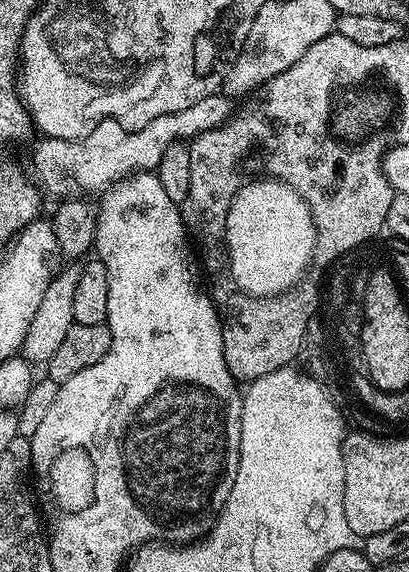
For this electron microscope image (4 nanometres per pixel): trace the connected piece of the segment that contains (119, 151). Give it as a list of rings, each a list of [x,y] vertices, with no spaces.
[[[226,95],[218,96],[200,99],[192,103],[192,107],[184,107],[184,111],[172,111],[172,115],[160,115],[160,119],[152,119],[152,123],[139,129],[128,130],[118,121],[104,119],[96,123],[96,127],[92,127],[88,136],[81,137],[78,141],[42,137],[34,149],[33,180],[47,194],[50,192],[54,199],[70,199],[81,194],[78,193],[81,189],[98,195],[135,173],[157,170],[158,157],[164,155],[173,141],[189,142],[204,131],[212,131],[230,120],[231,98]]]

